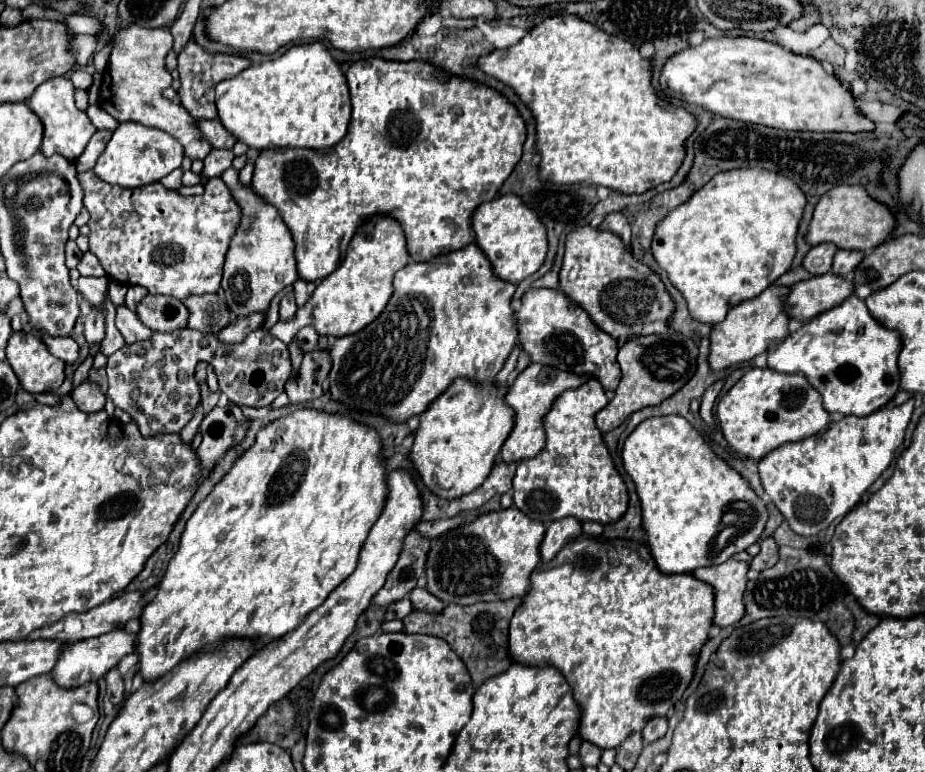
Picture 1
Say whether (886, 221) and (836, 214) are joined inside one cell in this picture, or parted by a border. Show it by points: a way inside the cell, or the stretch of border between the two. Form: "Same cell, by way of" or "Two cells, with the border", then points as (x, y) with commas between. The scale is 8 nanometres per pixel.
Same cell, by way of (861, 224)

